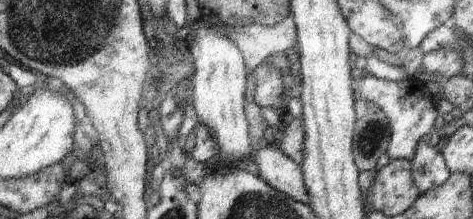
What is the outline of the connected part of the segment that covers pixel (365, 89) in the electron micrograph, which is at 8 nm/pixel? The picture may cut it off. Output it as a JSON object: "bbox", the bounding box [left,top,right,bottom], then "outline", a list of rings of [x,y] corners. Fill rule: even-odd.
{"bbox":[354,71,437,161],"outline":[[[356,71],[354,73],[354,91],[356,99],[366,99],[367,101],[376,103],[383,115],[388,119],[391,131],[391,139],[389,149],[386,150],[386,155],[389,160],[407,160],[411,161],[414,157],[414,151],[417,145],[422,141],[426,141],[431,147],[437,143],[437,131],[433,129],[433,119],[435,109],[433,103],[429,99],[423,97],[421,91],[421,82],[414,78],[406,78],[401,81],[385,81],[377,76],[372,76],[369,73]],[[409,87],[411,87],[411,113],[409,113]]]}

